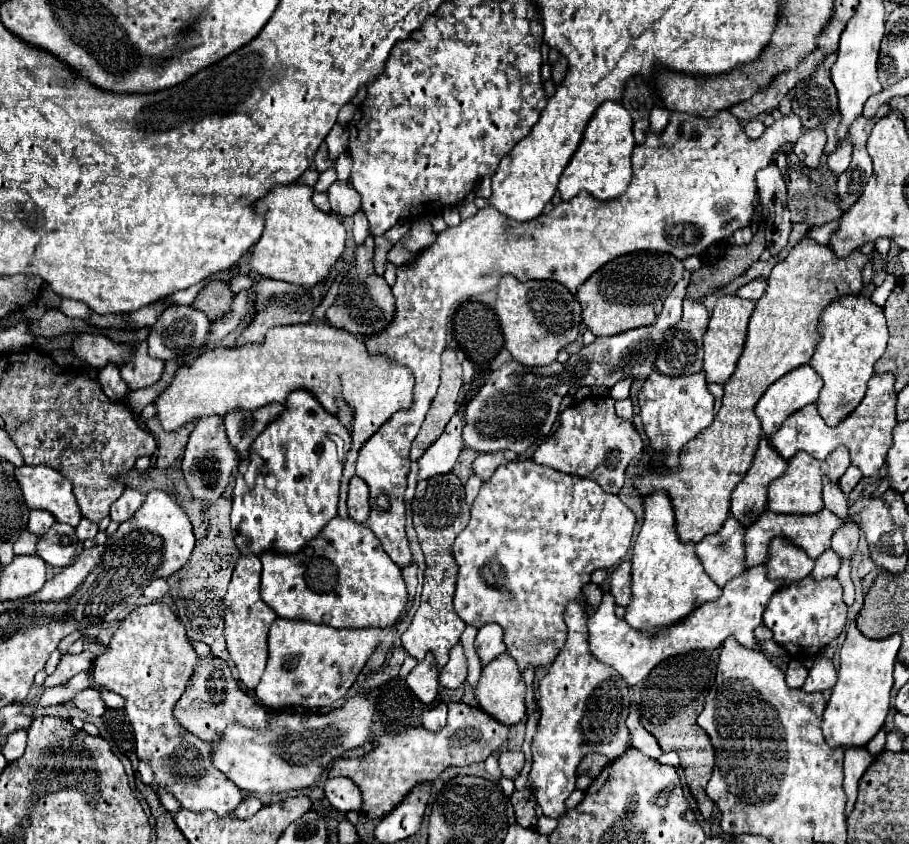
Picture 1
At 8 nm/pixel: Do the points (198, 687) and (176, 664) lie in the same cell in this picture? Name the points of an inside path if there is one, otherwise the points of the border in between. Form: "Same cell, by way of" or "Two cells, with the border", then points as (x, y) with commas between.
Two cells, with the border (200, 658), (200, 662), (196, 667), (196, 673), (189, 680), (181, 699), (176, 703), (175, 713), (177, 720), (189, 732), (211, 743)

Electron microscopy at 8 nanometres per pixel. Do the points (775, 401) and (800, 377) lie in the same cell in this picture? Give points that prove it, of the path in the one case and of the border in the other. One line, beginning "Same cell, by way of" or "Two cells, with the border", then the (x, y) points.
Same cell, by way of (788, 390)

